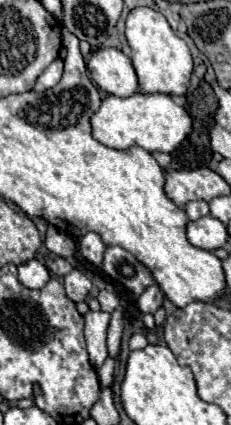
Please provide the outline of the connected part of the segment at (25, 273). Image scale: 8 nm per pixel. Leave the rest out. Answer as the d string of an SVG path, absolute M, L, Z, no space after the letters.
M30 260L22 266L18 266L18 278L26 288L38 290L38 288L44 288L44 284L48 284L50 272L38 260Z

